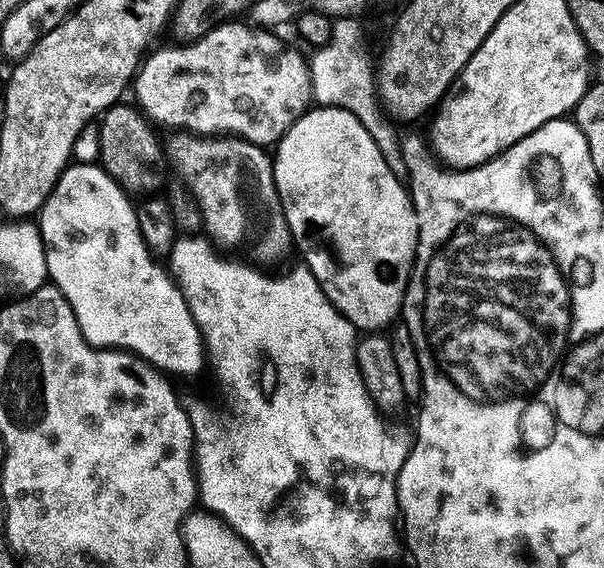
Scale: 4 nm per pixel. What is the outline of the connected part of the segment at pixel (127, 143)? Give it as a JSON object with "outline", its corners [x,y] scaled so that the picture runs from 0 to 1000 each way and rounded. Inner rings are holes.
{"outline":[[[197,180],[175,194],[164,213],[167,294],[202,331],[210,343],[232,349],[253,343],[263,329],[273,326],[275,312],[268,303],[275,294],[275,273],[270,255],[253,232],[247,210],[224,187]]]}

